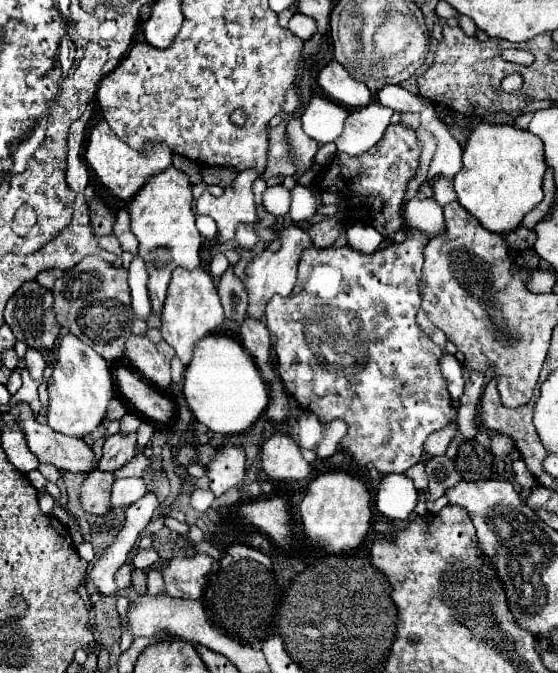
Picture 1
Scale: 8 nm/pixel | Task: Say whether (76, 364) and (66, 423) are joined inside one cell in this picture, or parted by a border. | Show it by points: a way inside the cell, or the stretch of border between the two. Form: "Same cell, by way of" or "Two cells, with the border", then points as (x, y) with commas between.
Same cell, by way of (78, 395)

